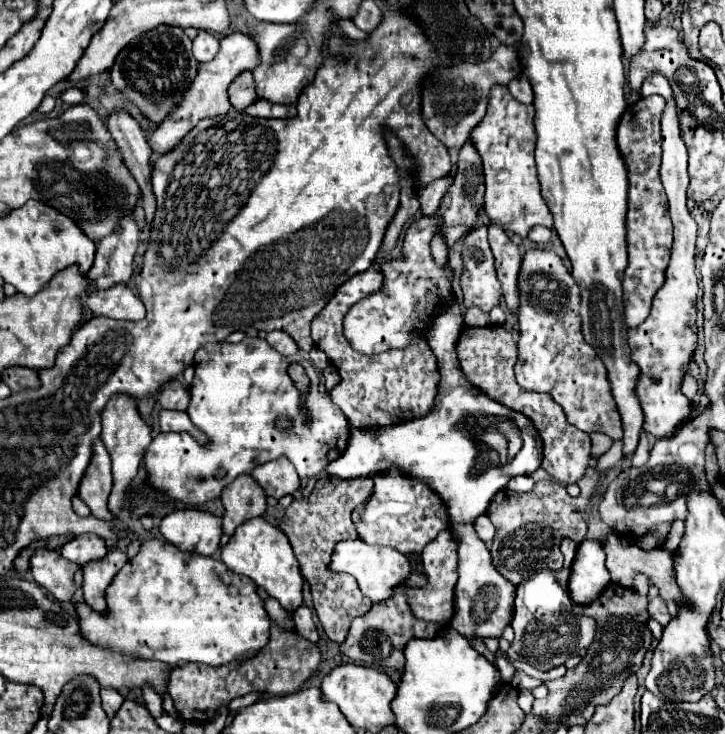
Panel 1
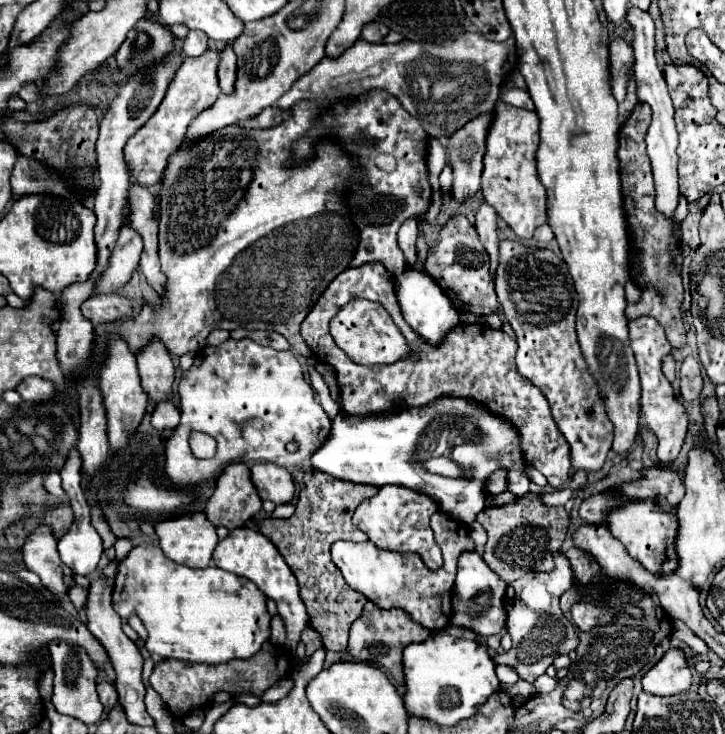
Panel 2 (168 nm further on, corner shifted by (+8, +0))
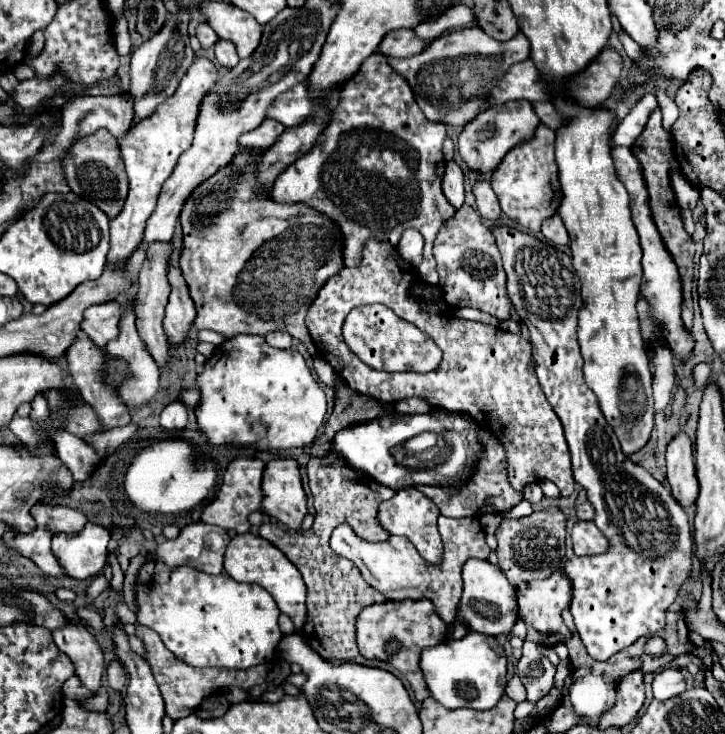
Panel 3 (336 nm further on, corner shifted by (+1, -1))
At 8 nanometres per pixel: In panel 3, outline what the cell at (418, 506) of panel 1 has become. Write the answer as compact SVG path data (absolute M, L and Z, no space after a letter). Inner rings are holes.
M415 487L399 489L389 501L383 501L379 505L377 517L379 517L381 525L391 535L405 535L429 563L439 563L439 559L443 559L443 545L441 545L441 537L439 537L439 531L437 531L439 509L435 507L435 503L431 499L427 499Z

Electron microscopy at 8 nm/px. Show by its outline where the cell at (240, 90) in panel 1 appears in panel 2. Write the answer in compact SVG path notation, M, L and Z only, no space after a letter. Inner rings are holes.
M226 46L222 50L222 60L218 66L218 78L220 78L220 88L224 94L232 94L234 82L236 82L236 54L232 46Z

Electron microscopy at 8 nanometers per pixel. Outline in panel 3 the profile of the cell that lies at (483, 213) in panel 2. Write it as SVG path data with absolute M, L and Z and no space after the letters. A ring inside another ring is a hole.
M477 181L473 185L473 195L477 199L477 209L479 213L485 217L485 219L491 219L495 221L501 213L501 207L499 207L499 201L497 201L497 195L495 191L491 189L491 183L489 181Z

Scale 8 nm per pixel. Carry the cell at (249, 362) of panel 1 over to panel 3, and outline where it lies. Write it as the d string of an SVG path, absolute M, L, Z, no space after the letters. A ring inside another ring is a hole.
M237 335L227 339L223 345L219 345L213 353L213 357L207 361L205 371L197 377L199 389L201 389L201 403L195 409L197 415L197 423L201 427L201 431L209 437L211 445L225 445L225 443L255 443L261 439L261 449L291 449L291 447L307 447L313 443L313 439L319 435L319 429L323 427L323 419L325 419L325 411L327 411L327 401L325 401L325 393L321 389L321 385L313 379L309 367L305 365L305 359L299 351L295 349L275 349L271 345L267 345L265 337L259 335Z

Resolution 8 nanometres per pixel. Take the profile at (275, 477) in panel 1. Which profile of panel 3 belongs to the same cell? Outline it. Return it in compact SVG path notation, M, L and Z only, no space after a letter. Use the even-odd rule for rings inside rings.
M273 459L263 473L261 513L297 531L307 515L307 497L295 459Z

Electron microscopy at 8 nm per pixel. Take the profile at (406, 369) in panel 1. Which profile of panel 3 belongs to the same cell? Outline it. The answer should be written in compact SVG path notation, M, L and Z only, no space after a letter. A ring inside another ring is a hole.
M369 239L363 247L363 255L357 267L339 271L335 279L329 279L319 295L307 309L307 329L313 337L317 351L333 365L337 375L353 391L371 395L383 403L397 403L407 397L421 397L433 407L447 409L451 413L469 415L481 429L491 431L507 451L507 473L515 491L521 491L527 483L553 481L561 497L573 493L575 479L571 473L571 457L567 441L563 439L563 427L551 405L547 403L531 357L531 343L521 335L513 335L499 327L485 325L481 321L465 321L453 315L439 315L435 307L423 307L411 299L411 287L417 283L413 265L405 261L395 247L387 241ZM367 303L385 303L399 317L415 323L443 349L441 365L431 373L383 373L367 367L345 343L341 327L353 307Z

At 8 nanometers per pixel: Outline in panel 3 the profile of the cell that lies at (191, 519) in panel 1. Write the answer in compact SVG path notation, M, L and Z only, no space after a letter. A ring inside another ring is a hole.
M207 523L187 525L177 539L157 545L155 555L169 567L195 567L203 573L223 573L223 555L229 543L227 531Z

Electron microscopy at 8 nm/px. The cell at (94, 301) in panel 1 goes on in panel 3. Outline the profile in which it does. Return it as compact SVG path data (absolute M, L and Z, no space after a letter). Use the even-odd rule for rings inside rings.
M117 301L93 305L85 311L81 329L97 347L103 349L109 341L117 339L121 315L123 315L123 311Z

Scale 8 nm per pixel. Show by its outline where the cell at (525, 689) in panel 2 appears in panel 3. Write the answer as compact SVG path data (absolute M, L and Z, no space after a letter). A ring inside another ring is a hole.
M517 675L509 679L505 693L507 693L507 695L513 699L513 701L517 701L517 703L525 701L525 687L523 687L523 683L521 683L521 679L519 679Z

